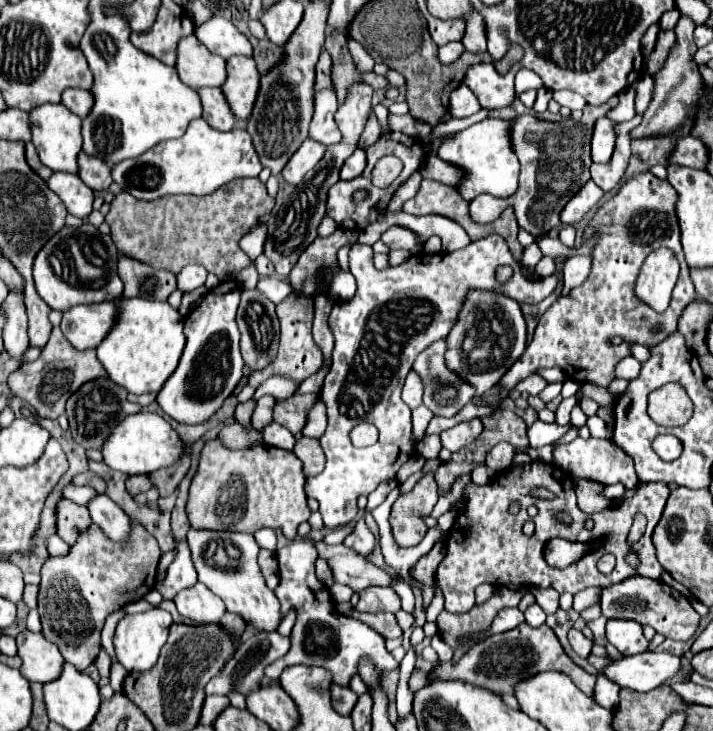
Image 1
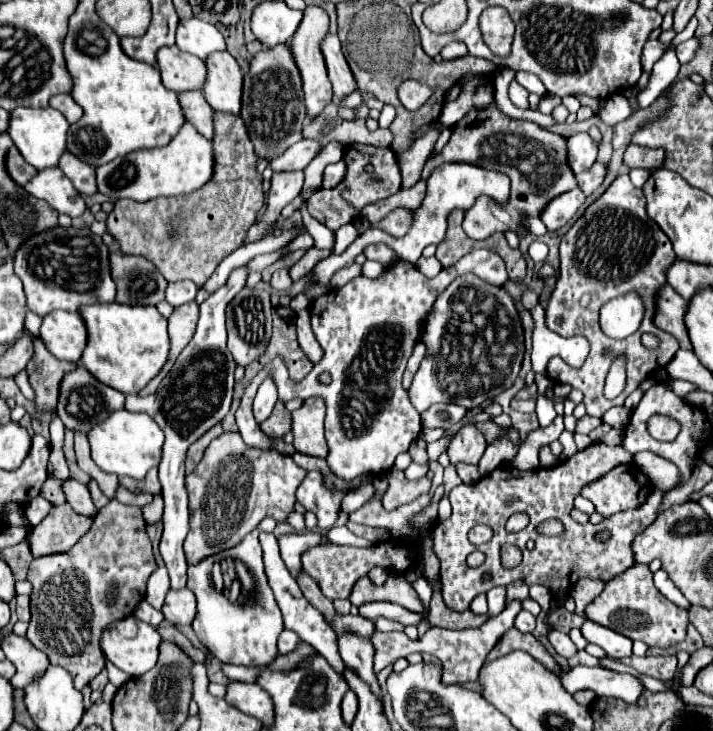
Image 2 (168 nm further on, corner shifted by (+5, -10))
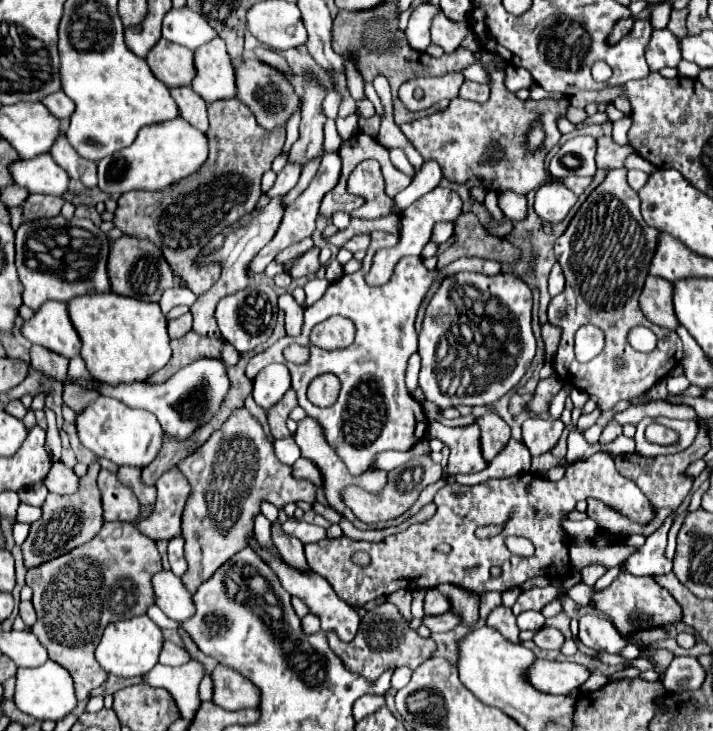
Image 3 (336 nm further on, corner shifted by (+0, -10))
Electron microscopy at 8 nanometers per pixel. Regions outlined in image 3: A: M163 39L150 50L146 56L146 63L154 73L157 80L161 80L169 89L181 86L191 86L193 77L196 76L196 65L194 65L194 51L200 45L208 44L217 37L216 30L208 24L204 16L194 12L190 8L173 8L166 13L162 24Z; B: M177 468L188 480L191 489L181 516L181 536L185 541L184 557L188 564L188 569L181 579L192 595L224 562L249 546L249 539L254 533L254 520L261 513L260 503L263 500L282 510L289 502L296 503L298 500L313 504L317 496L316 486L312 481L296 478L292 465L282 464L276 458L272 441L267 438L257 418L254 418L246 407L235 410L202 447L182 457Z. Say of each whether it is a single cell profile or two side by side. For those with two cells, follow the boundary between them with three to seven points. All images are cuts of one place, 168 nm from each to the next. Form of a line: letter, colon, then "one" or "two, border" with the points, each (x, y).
A: two, border (163, 39), (165, 38), (179, 45), (184, 45), (193, 51)
B: one

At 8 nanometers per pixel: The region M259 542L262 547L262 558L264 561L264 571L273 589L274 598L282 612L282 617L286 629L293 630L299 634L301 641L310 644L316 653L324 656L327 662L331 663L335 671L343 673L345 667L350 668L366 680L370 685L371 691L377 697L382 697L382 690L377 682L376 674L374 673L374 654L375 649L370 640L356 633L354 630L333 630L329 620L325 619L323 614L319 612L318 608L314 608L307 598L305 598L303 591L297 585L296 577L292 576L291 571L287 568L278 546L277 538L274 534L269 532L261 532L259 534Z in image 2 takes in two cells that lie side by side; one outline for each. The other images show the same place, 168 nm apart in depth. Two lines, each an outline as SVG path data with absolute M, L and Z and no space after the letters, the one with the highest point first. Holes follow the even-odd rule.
M261 532L259 534L259 542L262 547L262 558L264 561L264 571L273 589L274 598L282 612L282 617L286 629L293 630L299 634L301 641L310 644L316 653L324 656L327 662L331 663L335 671L343 673L345 670L345 663L339 655L339 649L336 645L337 630L333 630L329 620L325 619L323 614L319 612L318 608L314 608L307 598L305 598L303 591L297 585L296 577L292 576L291 571L287 568L278 546L277 538L274 534L269 532Z
M341 630L337 632L336 645L346 667L358 673L362 680L366 680L371 691L381 698L382 690L373 670L375 649L370 638L354 630Z

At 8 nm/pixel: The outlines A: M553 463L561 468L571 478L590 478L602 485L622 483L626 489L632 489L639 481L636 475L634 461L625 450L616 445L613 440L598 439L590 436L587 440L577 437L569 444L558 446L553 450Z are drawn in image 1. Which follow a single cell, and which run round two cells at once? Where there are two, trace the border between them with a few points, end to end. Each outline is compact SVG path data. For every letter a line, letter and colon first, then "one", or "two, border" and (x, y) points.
A: one

